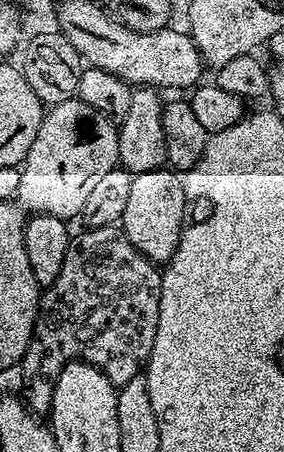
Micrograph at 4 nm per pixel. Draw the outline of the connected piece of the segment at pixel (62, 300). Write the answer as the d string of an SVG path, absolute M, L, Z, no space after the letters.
M119 225L94 226L81 229L81 231L81 234L73 233L69 237L68 247L66 248L66 260L62 260L62 272L58 276L58 280L54 280L54 284L47 287L39 295L36 307L36 322L32 325L32 338L28 341L24 357L19 361L22 366L22 372L25 373L24 389L22 391L24 404L37 416L47 415L51 411L52 397L54 396L54 388L56 387L58 376L62 372L62 368L73 360L83 360L103 370L104 374L112 381L113 386L117 388L125 386L130 380L141 377L142 371L148 365L150 352L154 348L154 336L158 332L161 271L158 269L157 263L150 261L142 252L138 252L134 248L134 244L130 244L130 240L125 236L123 229Z

